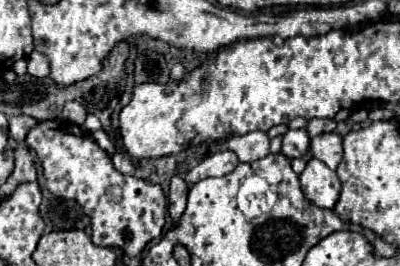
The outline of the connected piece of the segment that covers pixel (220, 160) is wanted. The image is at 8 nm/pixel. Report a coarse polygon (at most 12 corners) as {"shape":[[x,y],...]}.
{"shape":[[230,150],[210,154],[194,166],[184,182],[188,186],[230,174],[238,156]]}

